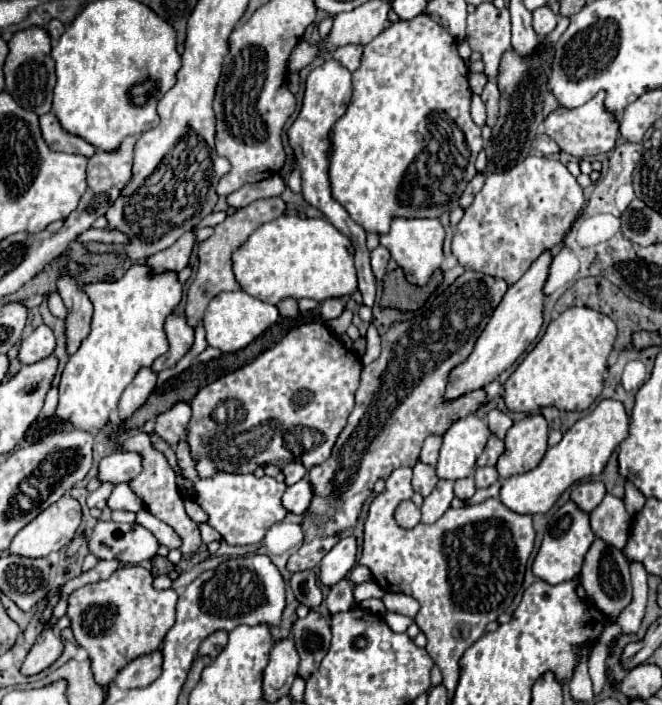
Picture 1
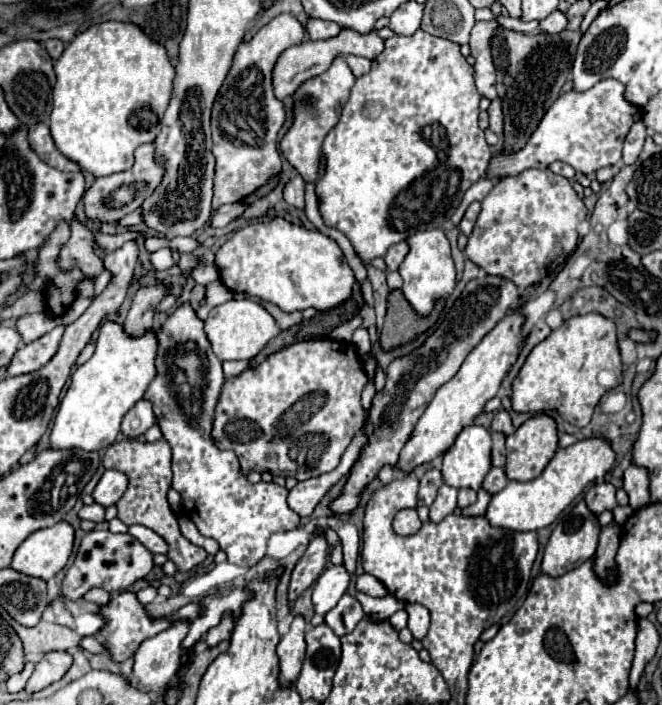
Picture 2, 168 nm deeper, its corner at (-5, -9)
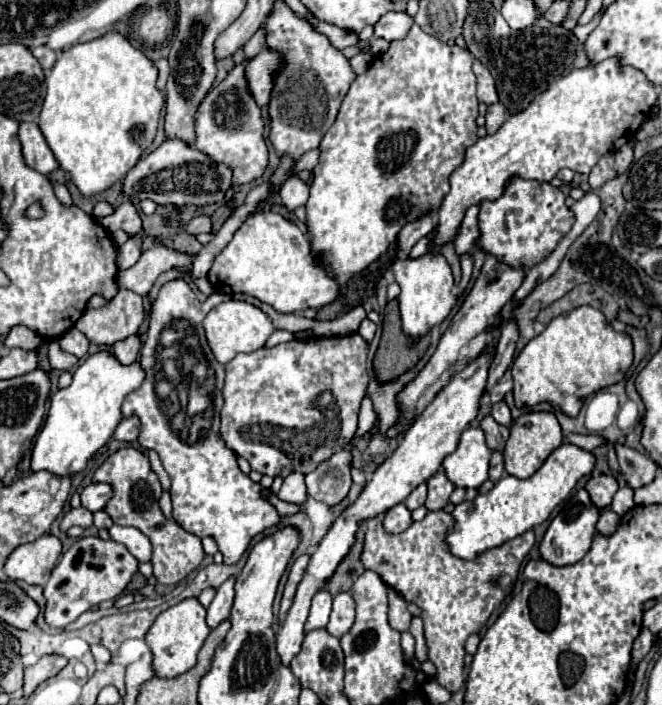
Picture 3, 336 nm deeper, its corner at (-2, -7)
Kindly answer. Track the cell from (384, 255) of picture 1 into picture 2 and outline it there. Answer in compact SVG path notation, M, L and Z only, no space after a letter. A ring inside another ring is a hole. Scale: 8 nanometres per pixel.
M399 242L399 244L391 246L391 248L389 248L389 252L385 254L387 272L395 272L395 270L399 270L399 266L401 266L401 262L403 262L403 258L405 258L405 254L407 254L407 252L409 252L407 242Z

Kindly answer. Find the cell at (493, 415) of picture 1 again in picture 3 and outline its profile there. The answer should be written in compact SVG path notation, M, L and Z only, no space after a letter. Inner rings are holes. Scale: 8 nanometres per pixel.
M496 402L492 404L492 418L498 422L498 424L504 424L504 426L510 426L512 418L510 418L510 408L506 402Z

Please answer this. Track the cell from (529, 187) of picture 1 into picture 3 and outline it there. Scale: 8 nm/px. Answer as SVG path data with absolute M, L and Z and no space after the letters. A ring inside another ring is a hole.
M512 178L498 200L482 202L478 220L478 246L508 266L522 266L526 270L544 260L574 224L572 210L564 204L560 188L554 188L548 182L524 178Z

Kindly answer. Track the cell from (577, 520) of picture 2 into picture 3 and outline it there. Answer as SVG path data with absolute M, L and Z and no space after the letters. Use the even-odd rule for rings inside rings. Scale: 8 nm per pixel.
M582 488L578 492L574 492L568 500L564 500L560 504L558 514L554 516L554 520L550 522L542 544L540 544L540 554L544 560L548 560L554 566L568 566L568 564L576 564L580 558L584 558L584 554L590 550L592 538L596 534L596 522L598 522L600 510L592 504L588 492Z

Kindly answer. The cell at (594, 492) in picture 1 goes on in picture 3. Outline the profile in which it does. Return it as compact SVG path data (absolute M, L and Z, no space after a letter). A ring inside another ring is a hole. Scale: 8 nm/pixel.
M600 474L600 476L592 476L586 482L586 490L588 490L592 502L598 508L608 508L614 494L616 494L616 490L618 490L618 482L610 474Z

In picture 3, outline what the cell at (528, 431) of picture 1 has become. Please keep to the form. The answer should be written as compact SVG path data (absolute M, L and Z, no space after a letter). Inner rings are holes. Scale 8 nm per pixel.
M528 412L522 414L510 428L510 438L504 446L504 464L506 472L516 478L528 478L532 476L542 462L550 456L552 450L556 450L562 444L562 430L552 412Z

